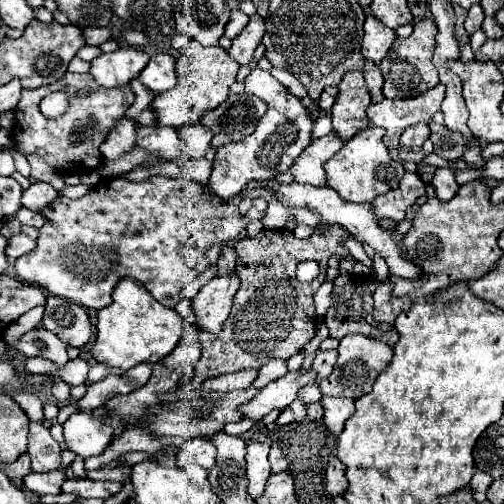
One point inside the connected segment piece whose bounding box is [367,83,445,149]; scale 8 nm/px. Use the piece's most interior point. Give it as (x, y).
(394, 115)

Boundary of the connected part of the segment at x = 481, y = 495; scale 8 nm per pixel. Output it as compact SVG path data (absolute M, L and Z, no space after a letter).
M477 471L477 473L473 475L473 479L471 479L471 489L473 489L473 499L475 499L477 503L485 501L487 489L489 489L491 483L493 483L493 477L491 477L489 473L485 473L485 471Z

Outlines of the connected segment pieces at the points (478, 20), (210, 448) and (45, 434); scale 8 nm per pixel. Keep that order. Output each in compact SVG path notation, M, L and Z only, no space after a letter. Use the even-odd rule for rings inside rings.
M473 5L465 19L465 31L469 35L473 35L481 27L481 23L483 23L483 9L481 9L481 5Z
M193 437L193 463L211 471L215 467L215 445L205 437Z
M29 421L29 457L37 473L61 467L61 447L51 437L49 429L37 421Z

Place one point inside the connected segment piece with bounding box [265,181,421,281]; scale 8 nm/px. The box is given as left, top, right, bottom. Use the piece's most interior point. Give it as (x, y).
(359, 220)

